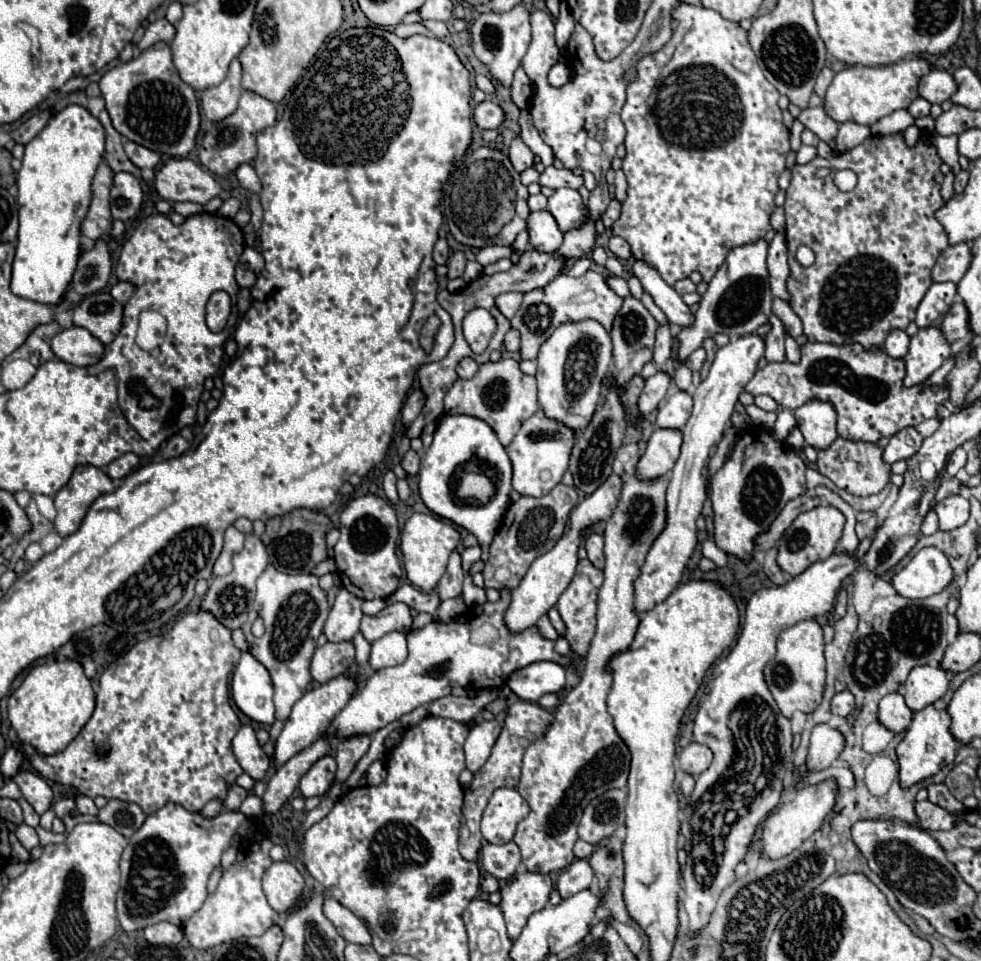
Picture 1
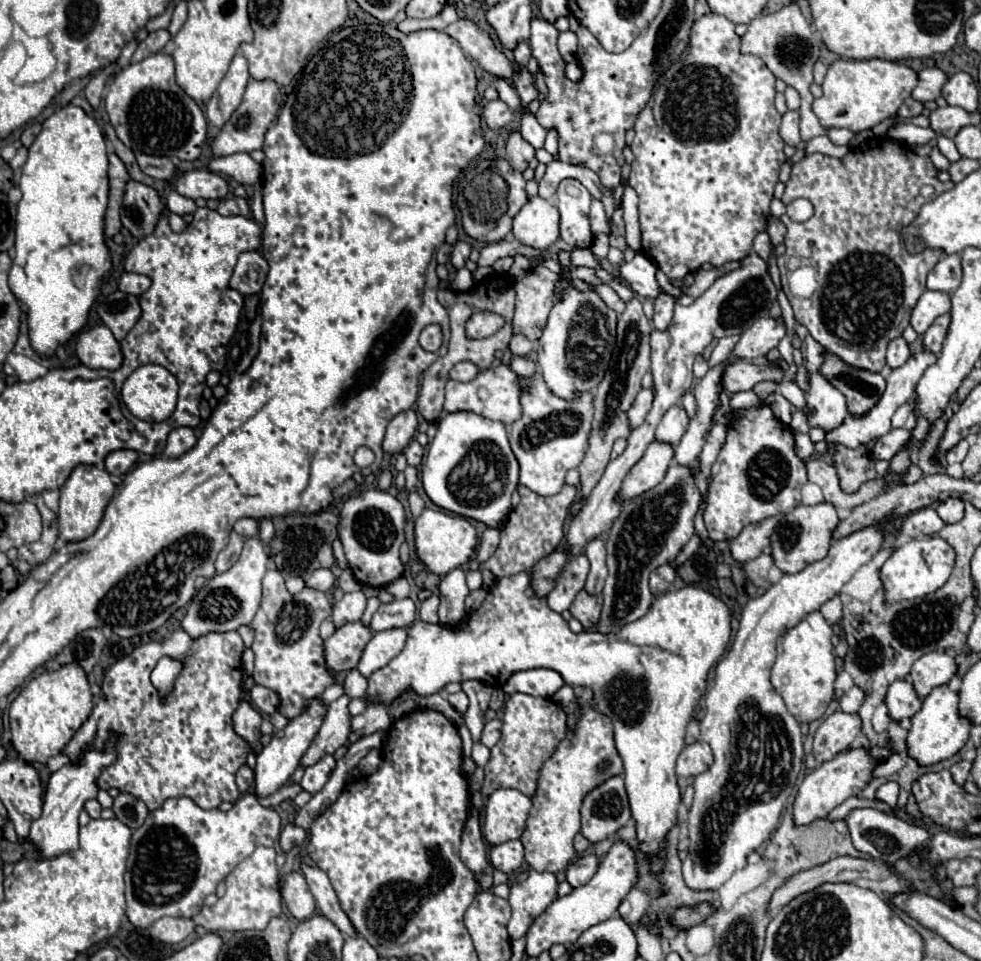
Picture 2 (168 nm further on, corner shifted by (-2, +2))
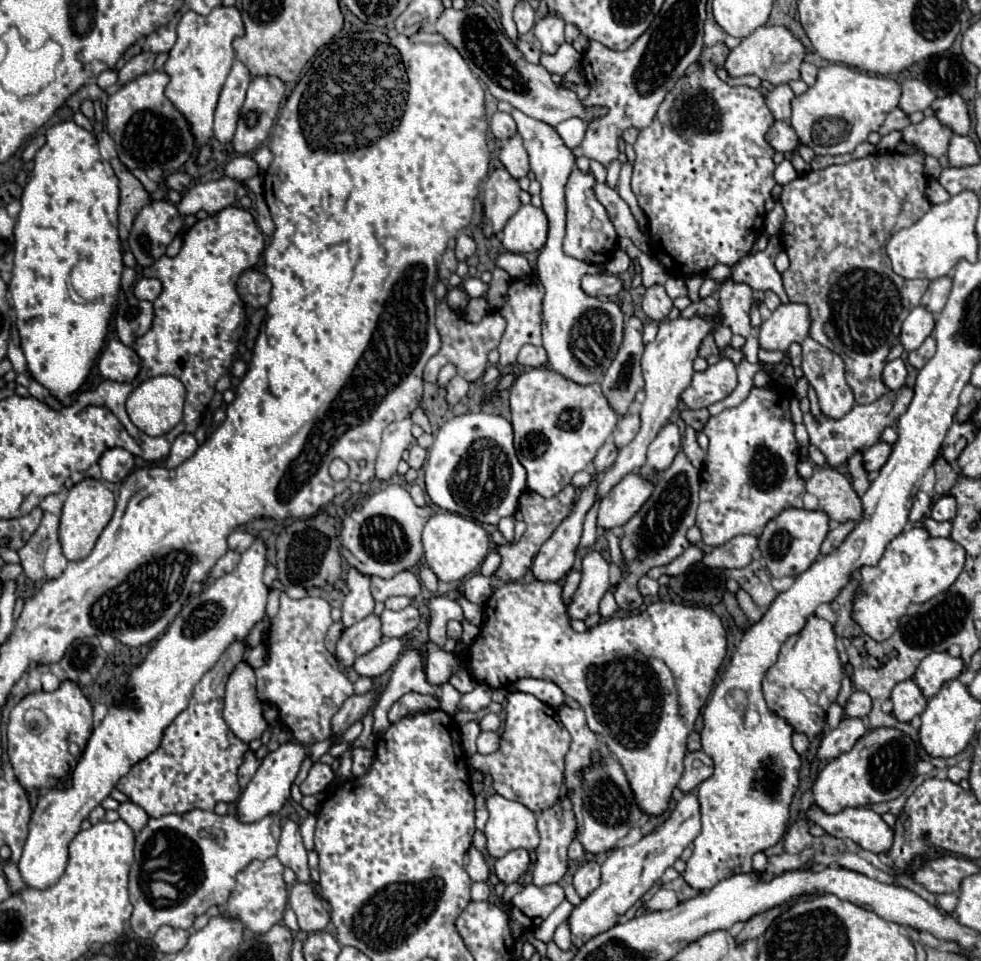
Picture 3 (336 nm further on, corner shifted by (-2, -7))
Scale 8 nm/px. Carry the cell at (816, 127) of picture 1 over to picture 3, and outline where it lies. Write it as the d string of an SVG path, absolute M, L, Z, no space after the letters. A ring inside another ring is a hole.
M774 122L768 132L768 142L778 152L792 152L798 146L798 136L794 136L794 128L788 122Z

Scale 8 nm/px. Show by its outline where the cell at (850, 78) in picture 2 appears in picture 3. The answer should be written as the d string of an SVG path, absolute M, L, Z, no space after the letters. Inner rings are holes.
M830 64L818 70L818 80L806 94L794 98L790 124L798 138L816 154L848 154L884 124L886 116L898 106L900 94L902 88L892 78L870 76L844 64Z

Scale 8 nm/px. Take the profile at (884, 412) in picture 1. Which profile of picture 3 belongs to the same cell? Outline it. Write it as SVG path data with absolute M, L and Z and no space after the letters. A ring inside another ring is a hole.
M724 358L718 364L708 366L706 372L696 372L692 384L682 392L682 400L690 410L706 408L730 396L736 384L736 368Z

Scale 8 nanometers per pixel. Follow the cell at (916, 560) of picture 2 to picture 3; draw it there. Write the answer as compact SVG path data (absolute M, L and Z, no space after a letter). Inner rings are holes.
M914 526L896 536L876 566L860 568L862 582L854 600L854 620L862 630L882 642L892 636L898 620L910 604L922 604L954 584L964 568L964 548L950 538L932 538L922 526Z

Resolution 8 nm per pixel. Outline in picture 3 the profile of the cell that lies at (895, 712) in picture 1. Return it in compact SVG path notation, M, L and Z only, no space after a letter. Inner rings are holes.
M904 680L894 686L890 700L894 702L894 718L900 722L910 722L914 716L920 716L926 708L926 698L912 680Z

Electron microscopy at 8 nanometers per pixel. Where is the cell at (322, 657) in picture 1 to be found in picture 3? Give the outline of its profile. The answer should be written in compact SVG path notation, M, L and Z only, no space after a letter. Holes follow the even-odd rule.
M370 614L342 632L336 644L336 660L340 666L350 668L358 656L370 652L380 642L382 642L380 620L374 614Z

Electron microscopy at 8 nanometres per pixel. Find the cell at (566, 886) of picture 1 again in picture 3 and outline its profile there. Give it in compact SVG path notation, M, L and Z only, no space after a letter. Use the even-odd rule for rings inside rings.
M586 862L580 866L574 874L574 888L580 898L586 898L592 890L596 890L600 884L600 864L598 862Z

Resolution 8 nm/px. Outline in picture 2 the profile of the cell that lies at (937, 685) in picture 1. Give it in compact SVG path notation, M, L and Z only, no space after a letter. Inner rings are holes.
M932 651L922 655L910 671L910 681L914 681L914 689L920 699L924 699L934 687L948 683L956 673L956 663L948 653Z

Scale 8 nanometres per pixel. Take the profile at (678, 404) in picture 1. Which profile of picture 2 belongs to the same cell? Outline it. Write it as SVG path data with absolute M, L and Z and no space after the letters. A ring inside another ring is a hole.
M674 405L662 417L662 421L660 421L658 429L656 429L656 441L662 441L662 443L668 443L668 445L676 447L686 429L688 429L686 411L680 405Z

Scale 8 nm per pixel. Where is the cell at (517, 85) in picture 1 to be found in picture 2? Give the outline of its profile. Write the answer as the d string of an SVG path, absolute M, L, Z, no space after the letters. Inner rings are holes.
M520 41L520 43L514 47L512 53L514 53L514 59L516 59L518 65L528 65L528 59L530 59L532 49L530 49L528 41Z

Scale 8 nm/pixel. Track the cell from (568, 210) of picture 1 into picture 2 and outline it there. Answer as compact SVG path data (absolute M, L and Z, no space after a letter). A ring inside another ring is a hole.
M564 179L558 187L558 211L560 211L560 239L566 241L570 247L590 247L594 241L590 229L590 203L592 195L578 179Z

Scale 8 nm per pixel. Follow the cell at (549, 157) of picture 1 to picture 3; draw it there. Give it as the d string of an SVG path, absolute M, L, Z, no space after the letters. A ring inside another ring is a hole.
M564 42L560 48L558 48L558 52L554 52L554 54L542 54L540 56L540 64L550 72L550 74L560 74L560 76L564 76L570 68L574 68L574 66L578 66L580 64L580 54L568 44L568 42Z

